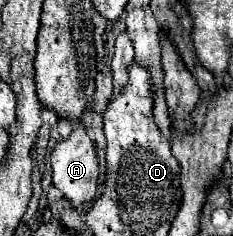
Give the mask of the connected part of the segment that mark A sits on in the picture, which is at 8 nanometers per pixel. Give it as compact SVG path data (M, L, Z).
M76 125L72 135L68 139L62 139L52 151L52 183L64 193L66 199L72 201L74 207L80 207L96 197L98 177L100 177L100 167L98 167L96 145L88 137L86 129L82 125Z

